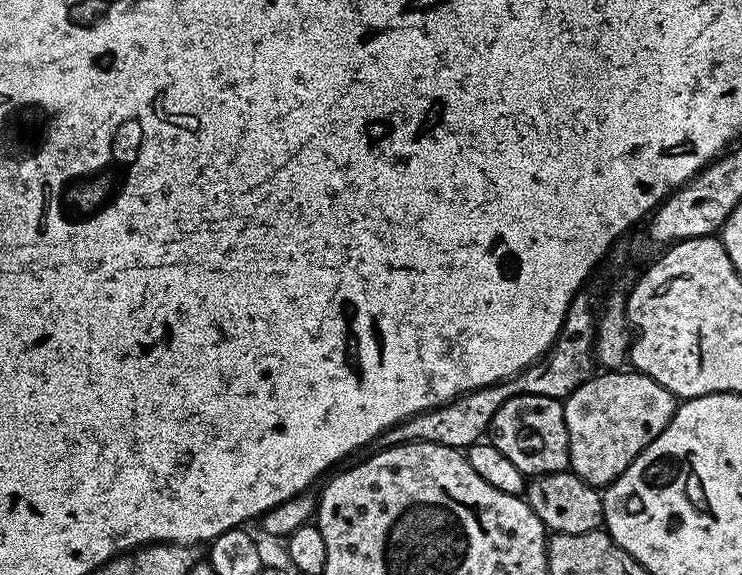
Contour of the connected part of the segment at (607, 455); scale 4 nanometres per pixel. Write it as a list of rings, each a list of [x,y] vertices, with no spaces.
[[[604,370],[601,373],[601,376],[593,375],[563,401],[569,467],[575,476],[593,488],[605,488],[617,480],[630,462],[634,462],[634,458],[638,458],[638,454],[642,454],[642,450],[646,450],[666,426],[670,426],[670,418],[674,418],[678,407],[678,398],[673,392],[641,372]]]

